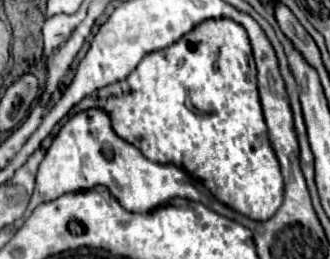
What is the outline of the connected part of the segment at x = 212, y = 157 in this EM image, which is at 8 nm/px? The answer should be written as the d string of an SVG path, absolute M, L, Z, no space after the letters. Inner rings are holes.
M206 20L204 24L196 26L192 32L188 32L186 36L182 36L176 44L164 48L164 50L158 50L158 52L152 52L148 56L144 56L144 60L136 66L136 70L124 78L122 82L114 82L114 84L108 84L100 90L96 90L94 94L86 96L82 100L82 110L88 110L88 108L104 108L110 118L112 118L112 128L116 134L120 134L126 142L134 144L136 148L140 148L140 152L152 160L152 162L158 162L158 164L174 164L182 170L186 170L188 174L192 174L194 178L202 180L202 184L214 194L214 198L218 202L222 202L224 206L232 208L234 212L240 212L242 216L248 216L250 220L268 220L282 204L282 194L284 194L284 182L282 182L282 174L280 174L280 164L278 164L278 158L274 154L274 148L270 144L270 138L268 138L268 128L266 128L266 122L264 122L264 114L262 114L262 104L260 104L260 98L258 98L258 88L256 88L256 64L254 64L254 56L252 56L252 48L250 48L250 42L248 42L248 34L244 32L244 28L240 28L240 24L232 22L232 20Z

